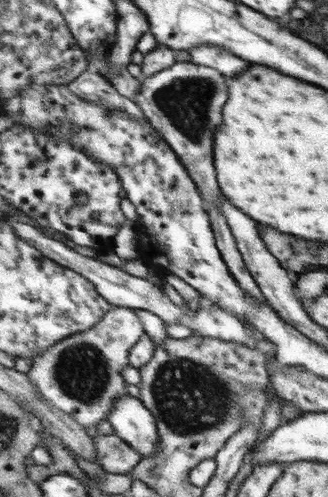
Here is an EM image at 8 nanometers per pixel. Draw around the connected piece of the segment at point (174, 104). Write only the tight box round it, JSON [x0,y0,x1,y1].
[135,61,266,300]

